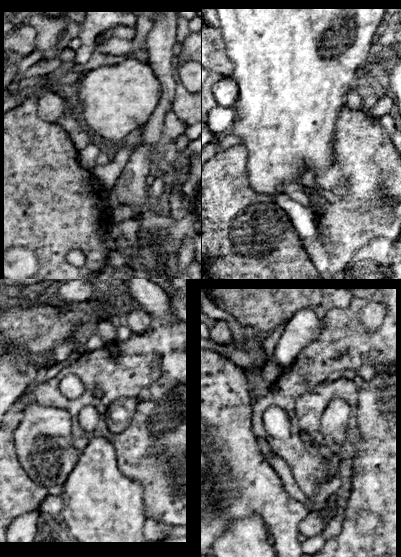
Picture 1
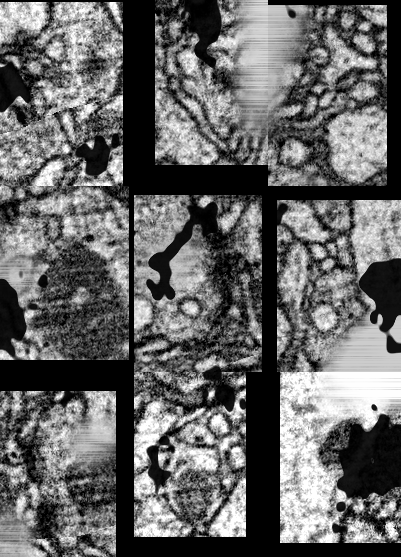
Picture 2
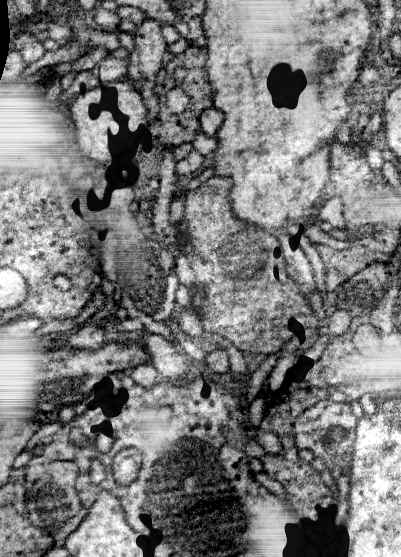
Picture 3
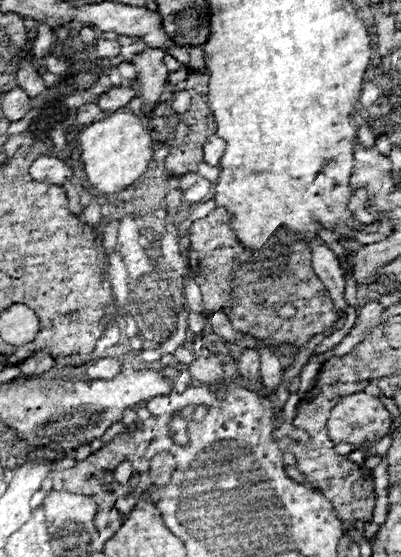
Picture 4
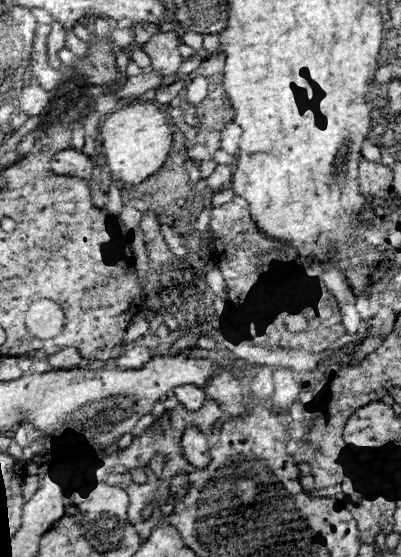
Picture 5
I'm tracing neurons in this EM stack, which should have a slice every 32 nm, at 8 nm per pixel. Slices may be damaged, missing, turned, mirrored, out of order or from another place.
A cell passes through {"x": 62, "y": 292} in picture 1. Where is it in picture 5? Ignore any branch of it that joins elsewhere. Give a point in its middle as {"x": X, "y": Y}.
{"x": 135, "y": 358}

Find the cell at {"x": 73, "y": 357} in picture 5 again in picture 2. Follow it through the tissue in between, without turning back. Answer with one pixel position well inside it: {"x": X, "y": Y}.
{"x": 146, "y": 354}

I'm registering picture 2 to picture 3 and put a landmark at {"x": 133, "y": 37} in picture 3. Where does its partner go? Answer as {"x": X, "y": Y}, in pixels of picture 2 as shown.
{"x": 281, "y": 254}

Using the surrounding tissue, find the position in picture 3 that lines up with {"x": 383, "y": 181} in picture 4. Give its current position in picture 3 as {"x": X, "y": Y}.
{"x": 360, "y": 189}

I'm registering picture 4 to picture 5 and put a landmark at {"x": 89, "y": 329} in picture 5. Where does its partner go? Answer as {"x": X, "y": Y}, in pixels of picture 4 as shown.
{"x": 63, "y": 337}

